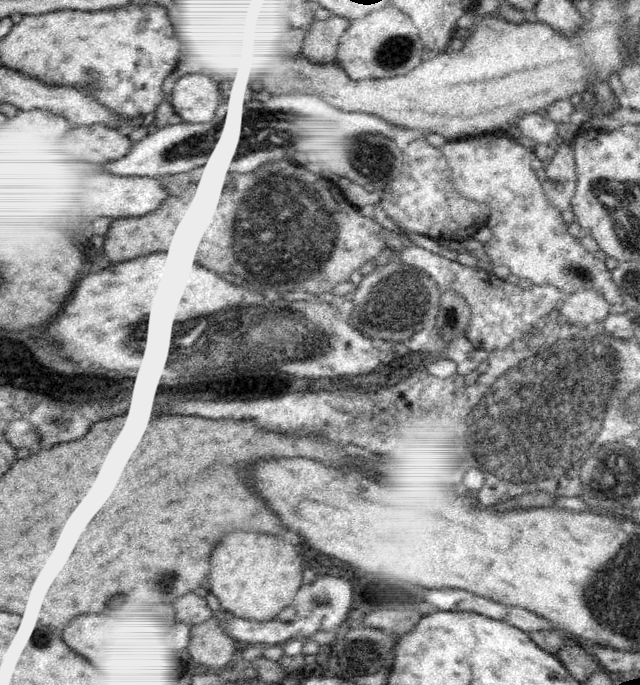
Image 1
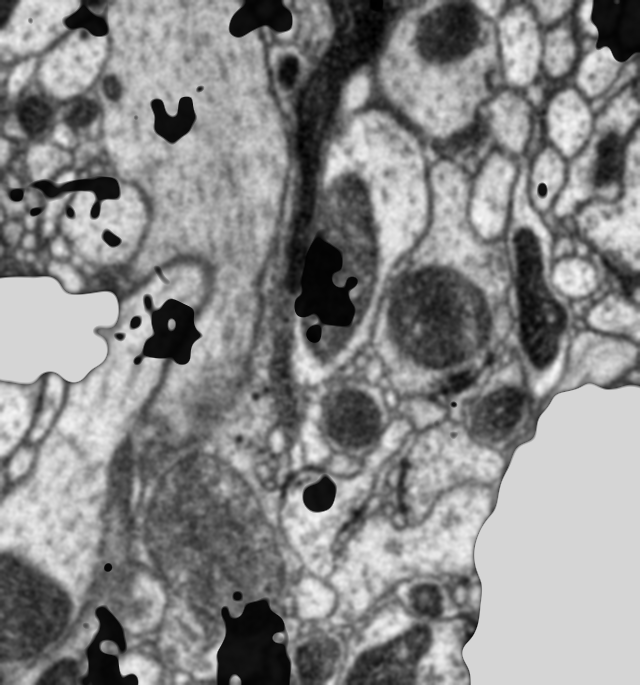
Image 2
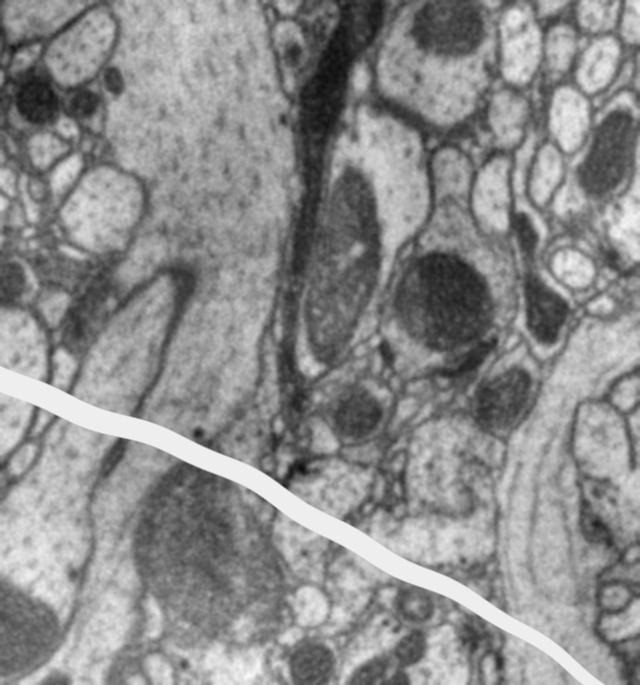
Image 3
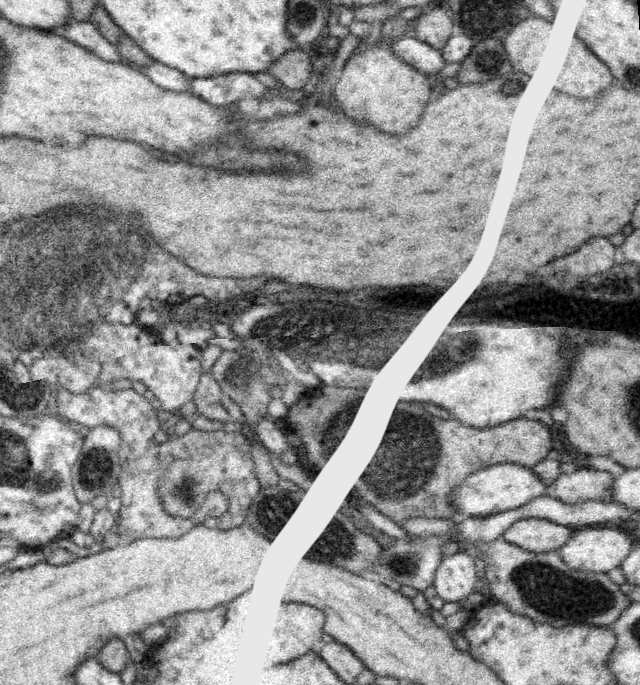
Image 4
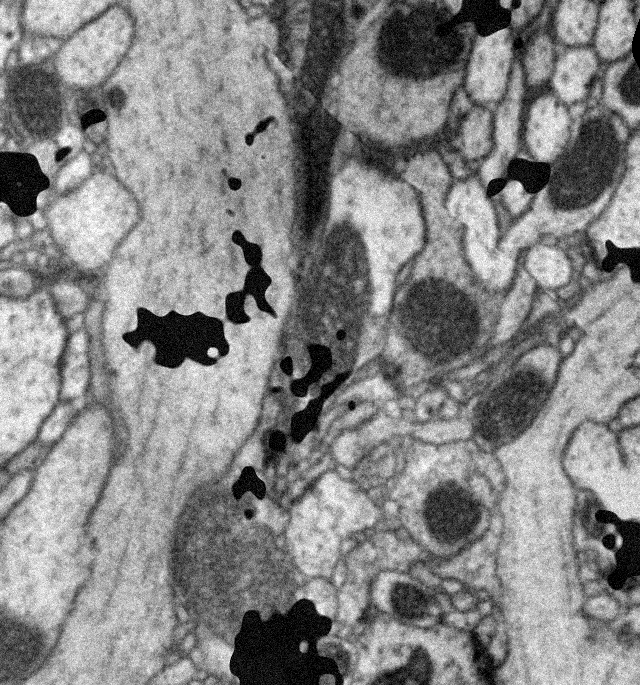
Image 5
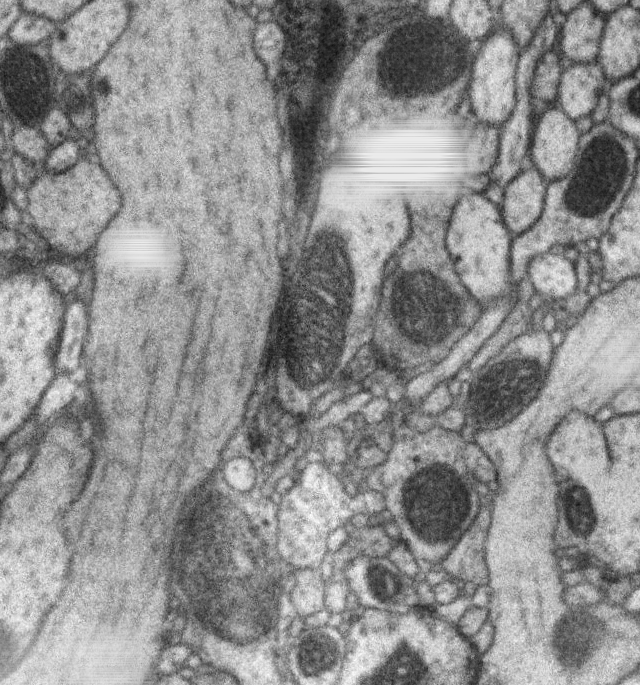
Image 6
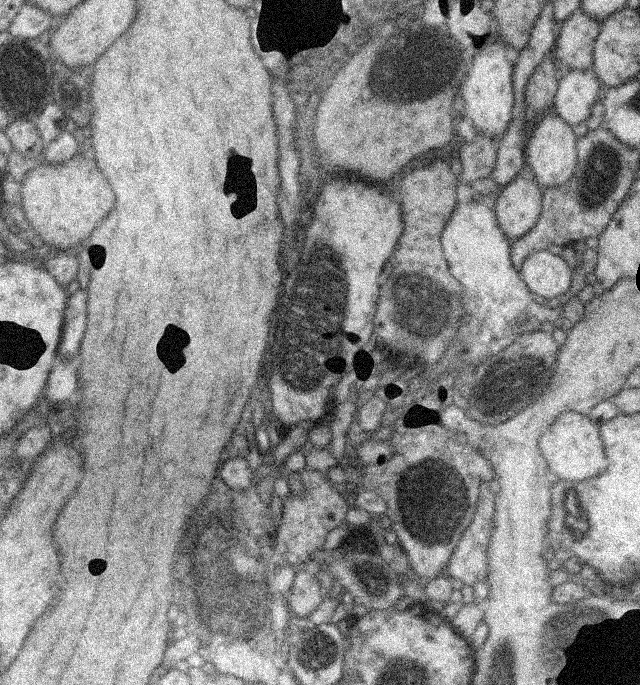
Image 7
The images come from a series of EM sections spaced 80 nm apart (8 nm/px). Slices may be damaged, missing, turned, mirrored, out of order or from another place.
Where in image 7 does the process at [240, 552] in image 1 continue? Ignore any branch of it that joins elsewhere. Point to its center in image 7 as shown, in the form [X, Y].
[63, 203]

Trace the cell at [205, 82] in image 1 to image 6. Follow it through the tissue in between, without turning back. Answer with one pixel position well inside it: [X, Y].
[554, 276]

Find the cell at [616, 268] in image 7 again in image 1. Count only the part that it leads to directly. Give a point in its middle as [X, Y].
[119, 55]

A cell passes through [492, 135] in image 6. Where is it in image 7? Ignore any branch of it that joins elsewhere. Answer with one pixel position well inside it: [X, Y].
[479, 159]

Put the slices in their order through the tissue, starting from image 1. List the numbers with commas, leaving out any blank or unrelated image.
1, 2, 3, 4, 5, 6, 7

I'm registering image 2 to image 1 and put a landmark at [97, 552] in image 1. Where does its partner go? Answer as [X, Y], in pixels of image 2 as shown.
[165, 75]

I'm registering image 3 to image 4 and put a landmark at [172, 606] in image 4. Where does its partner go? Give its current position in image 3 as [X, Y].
[566, 528]

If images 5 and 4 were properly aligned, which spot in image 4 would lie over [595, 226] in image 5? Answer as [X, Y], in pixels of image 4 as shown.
[501, 611]

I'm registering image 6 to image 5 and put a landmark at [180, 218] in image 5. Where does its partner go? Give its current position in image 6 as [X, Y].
[170, 209]

